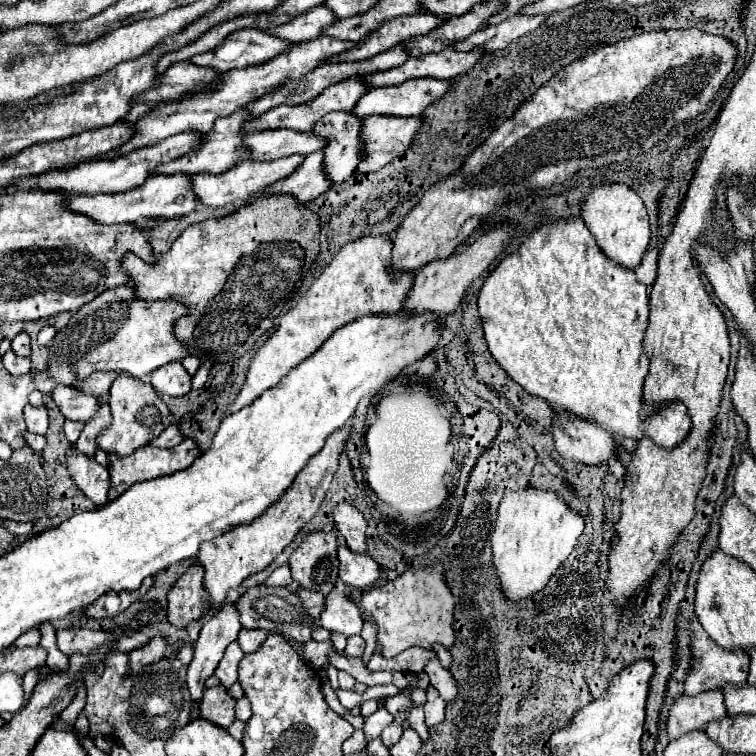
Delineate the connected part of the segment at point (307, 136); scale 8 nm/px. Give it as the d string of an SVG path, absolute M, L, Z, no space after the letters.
M264 129L264 131L248 133L244 143L250 147L252 159L274 161L274 159L290 157L294 153L310 155L318 149L324 149L328 145L328 139L312 131L302 133L292 129Z

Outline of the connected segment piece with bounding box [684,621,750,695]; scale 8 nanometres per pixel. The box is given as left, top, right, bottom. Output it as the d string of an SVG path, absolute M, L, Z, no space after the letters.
M698 621L692 623L692 669L686 677L686 695L698 695L702 691L712 691L712 689L722 689L726 685L732 687L744 687L748 681L748 667L750 667L750 657L746 653L724 653L708 635L704 635L704 629L700 629Z

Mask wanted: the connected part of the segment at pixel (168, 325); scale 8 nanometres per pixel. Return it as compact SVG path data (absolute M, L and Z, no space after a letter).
M132 285L106 289L78 309L68 325L56 333L48 345L46 373L54 383L64 385L82 383L94 371L120 371L130 377L150 375L160 365L186 357L184 345L172 333L172 321L182 315L186 315L186 309L174 299L136 299Z

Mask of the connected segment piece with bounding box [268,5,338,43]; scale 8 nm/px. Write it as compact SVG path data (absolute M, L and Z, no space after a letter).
M320 5L320 9L312 9L312 13L302 13L300 17L294 17L292 23L280 25L268 33L292 43L300 43L300 41L310 41L314 37L322 37L324 27L334 25L336 21L338 17L334 15L334 11L328 9L326 5Z

